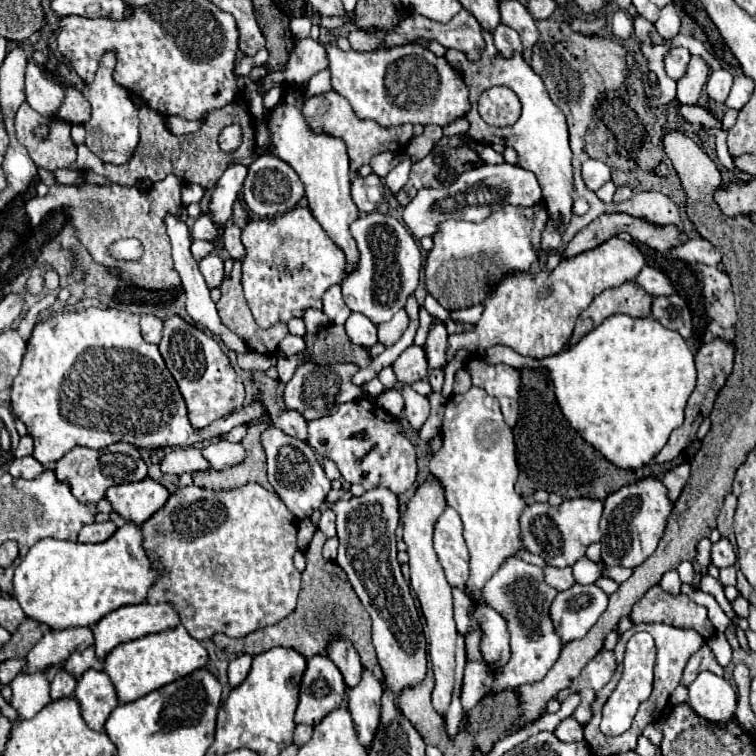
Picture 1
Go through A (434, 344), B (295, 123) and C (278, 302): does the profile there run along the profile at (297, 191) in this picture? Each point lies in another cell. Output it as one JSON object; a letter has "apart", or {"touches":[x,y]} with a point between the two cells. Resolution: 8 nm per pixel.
{"A":"apart","B":{"touches":[293,170]},"C":{"touches":[279,214]}}

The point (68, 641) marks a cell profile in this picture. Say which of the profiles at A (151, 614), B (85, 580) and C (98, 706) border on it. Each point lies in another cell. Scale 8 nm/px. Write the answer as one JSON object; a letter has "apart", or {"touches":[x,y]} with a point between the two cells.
{"A":{"touches":[93,636]},"B":{"touches":[69,627]},"C":"apart"}

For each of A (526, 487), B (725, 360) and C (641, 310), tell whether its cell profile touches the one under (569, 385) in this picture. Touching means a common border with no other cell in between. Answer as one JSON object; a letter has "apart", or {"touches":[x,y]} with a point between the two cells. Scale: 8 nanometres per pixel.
{"A":{"touches":[562,412]},"B":{"touches":[684,409]},"C":{"touches":[605,319]}}

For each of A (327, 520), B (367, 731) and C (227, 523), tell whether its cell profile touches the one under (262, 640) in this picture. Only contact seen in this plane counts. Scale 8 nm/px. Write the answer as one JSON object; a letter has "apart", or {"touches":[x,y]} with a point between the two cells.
{"A":{"touches":[322,532]},"B":{"touches":[374,677]},"C":{"touches":[265,626]}}

